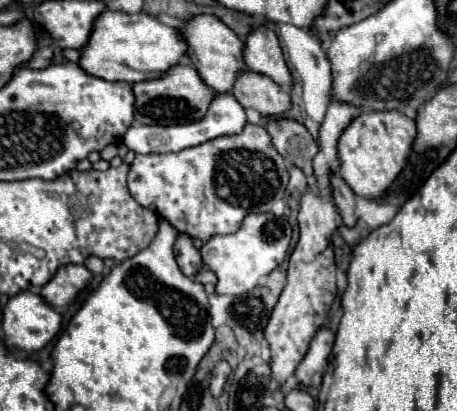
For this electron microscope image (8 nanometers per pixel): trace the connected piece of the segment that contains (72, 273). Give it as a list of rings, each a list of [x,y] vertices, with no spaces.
[[[77,264],[61,266],[57,274],[41,288],[39,294],[53,308],[61,308],[69,304],[77,296],[77,292],[87,286],[91,276],[93,274],[85,266],[77,266]]]

